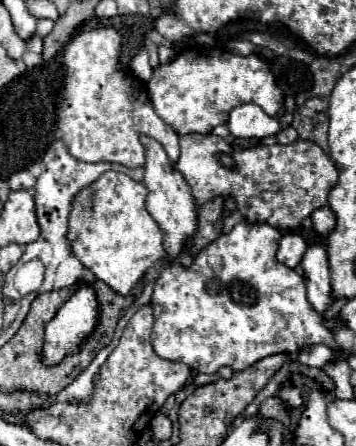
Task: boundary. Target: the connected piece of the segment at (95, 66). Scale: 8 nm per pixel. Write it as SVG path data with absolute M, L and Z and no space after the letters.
M114 27L78 33L64 51L66 77L62 85L62 101L56 111L56 129L68 153L78 161L120 163L126 167L144 167L144 145L140 135L156 139L170 163L176 163L178 135L154 111L146 85L132 75L128 65L120 67L122 33Z

